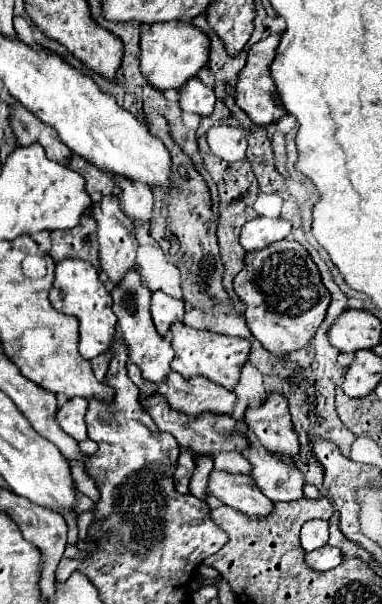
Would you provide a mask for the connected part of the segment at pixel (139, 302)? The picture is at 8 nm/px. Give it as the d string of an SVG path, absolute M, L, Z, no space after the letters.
M129 271L119 287L111 291L113 295L113 313L117 315L117 325L121 331L121 339L129 347L129 359L141 369L143 377L155 385L161 385L167 381L167 375L171 373L169 363L173 361L173 347L169 341L165 341L153 325L149 303L151 303L151 291L141 283L141 277L137 271Z

